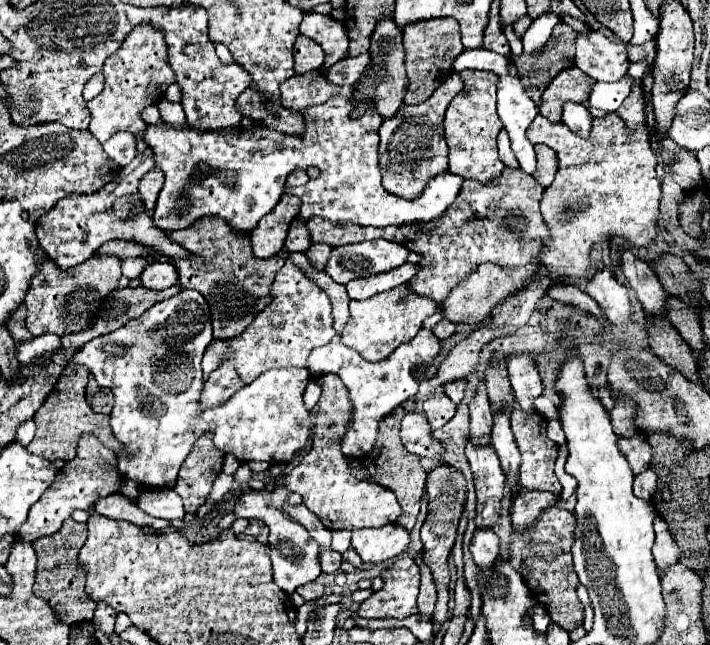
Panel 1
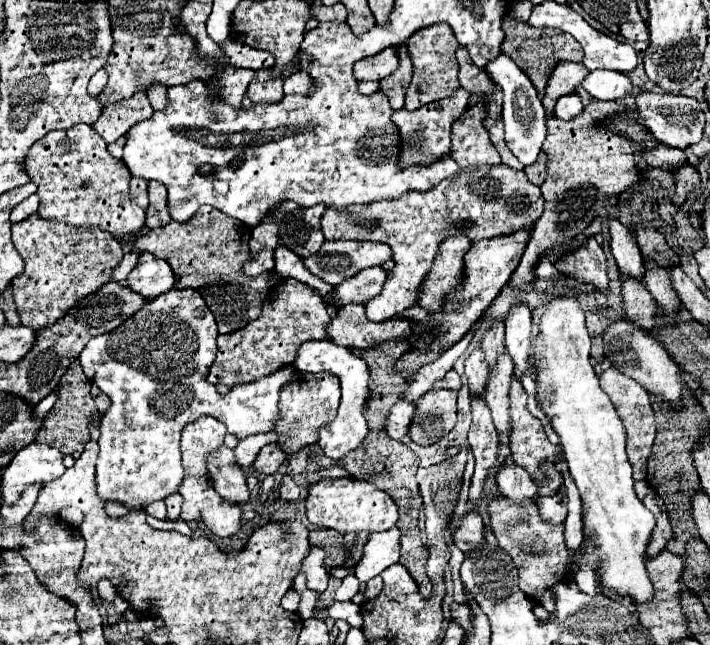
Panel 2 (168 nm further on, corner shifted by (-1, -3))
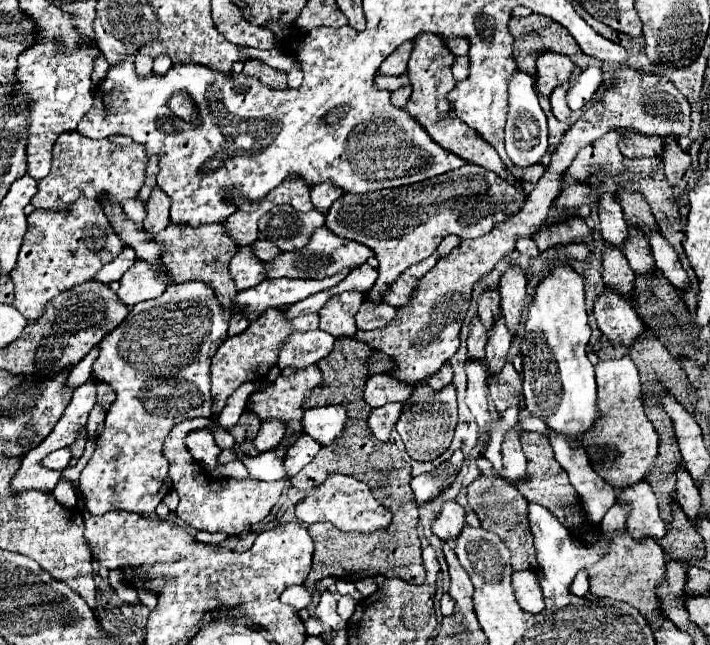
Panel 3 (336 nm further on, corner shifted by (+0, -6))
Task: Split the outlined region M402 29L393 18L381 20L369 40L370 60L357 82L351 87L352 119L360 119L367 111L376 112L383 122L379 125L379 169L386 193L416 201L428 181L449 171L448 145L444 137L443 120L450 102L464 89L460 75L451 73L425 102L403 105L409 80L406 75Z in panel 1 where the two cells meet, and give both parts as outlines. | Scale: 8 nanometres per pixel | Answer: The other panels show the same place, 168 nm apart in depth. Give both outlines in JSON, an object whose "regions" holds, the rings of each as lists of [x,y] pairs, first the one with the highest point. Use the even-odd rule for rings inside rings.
{"regions":[[[[393,18],[381,20],[369,40],[370,60],[357,82],[351,87],[353,103],[352,119],[360,119],[367,111],[376,112],[381,119],[388,120],[395,116],[403,106],[409,80],[406,75],[405,53],[402,44],[402,29]]],[[[451,73],[425,102],[400,106],[395,116],[379,125],[379,169],[386,193],[416,201],[427,187],[428,181],[449,171],[448,145],[444,137],[443,120],[450,102],[464,89],[460,75]]]]}

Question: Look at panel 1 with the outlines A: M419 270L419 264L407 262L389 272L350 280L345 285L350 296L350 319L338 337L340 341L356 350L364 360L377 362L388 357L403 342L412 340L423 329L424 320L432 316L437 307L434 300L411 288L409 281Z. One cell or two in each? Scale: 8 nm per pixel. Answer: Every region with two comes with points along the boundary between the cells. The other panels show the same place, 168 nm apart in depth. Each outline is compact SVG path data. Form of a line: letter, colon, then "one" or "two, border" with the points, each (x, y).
A: two, border (408, 282), (406, 281), (384, 291), (373, 293), (364, 299), (350, 299)

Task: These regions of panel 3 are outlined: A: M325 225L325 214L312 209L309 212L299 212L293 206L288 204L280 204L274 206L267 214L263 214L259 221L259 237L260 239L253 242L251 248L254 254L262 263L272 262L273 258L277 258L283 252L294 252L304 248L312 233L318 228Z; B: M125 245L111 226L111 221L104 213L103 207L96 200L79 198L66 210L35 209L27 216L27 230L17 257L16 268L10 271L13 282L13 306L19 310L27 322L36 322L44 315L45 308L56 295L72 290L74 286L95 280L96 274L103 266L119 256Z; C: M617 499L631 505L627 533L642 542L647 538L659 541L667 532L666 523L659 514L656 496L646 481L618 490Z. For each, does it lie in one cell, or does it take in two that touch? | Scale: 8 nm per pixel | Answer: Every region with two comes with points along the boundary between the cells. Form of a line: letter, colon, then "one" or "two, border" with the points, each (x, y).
A: two, border (260, 238), (270, 240), (282, 250)
B: one
C: one

